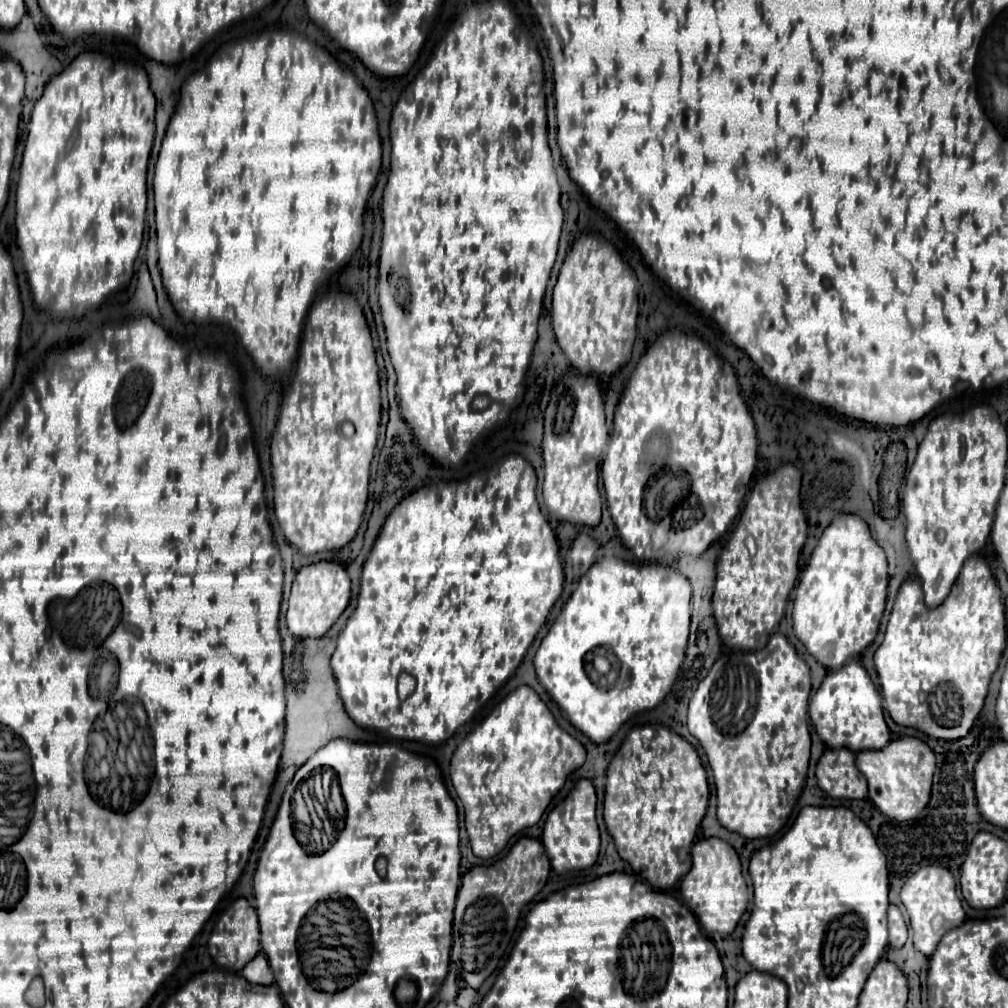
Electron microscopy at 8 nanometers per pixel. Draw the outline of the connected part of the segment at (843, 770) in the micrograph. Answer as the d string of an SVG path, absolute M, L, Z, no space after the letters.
M846 747L826 749L816 769L818 785L830 797L836 799L864 799L868 795L868 783L854 765L854 753Z

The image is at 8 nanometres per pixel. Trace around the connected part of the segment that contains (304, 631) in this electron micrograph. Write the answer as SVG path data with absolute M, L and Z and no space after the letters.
M318 561L310 563L296 571L292 591L290 591L290 605L286 613L288 629L296 637L320 637L324 635L340 617L350 601L350 577L346 569L336 561Z

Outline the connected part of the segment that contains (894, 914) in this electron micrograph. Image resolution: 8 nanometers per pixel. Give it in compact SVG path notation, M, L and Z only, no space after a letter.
M896 905L888 907L888 931L890 931L890 947L902 947L906 943L908 927Z

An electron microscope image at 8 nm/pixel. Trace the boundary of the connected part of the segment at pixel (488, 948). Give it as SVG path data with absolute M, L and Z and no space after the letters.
M520 837L502 861L492 865L476 865L462 877L456 899L452 933L454 945L450 957L456 963L460 977L470 987L478 989L482 981L498 967L498 961L510 945L522 907L544 887L548 873L550 859L544 845L534 837Z

